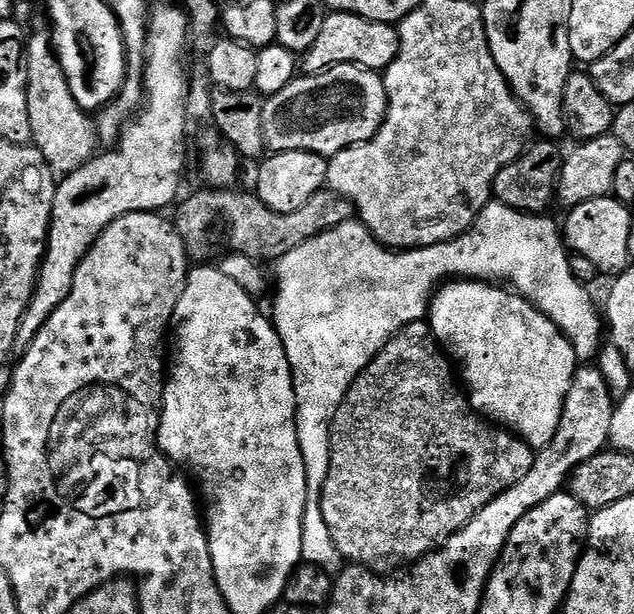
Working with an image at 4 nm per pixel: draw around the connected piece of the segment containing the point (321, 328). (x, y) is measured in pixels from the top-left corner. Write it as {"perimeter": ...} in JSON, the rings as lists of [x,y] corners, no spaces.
{"perimeter":[[[494,200],[488,202],[487,207],[480,212],[478,220],[475,221],[470,230],[466,230],[461,237],[454,238],[448,242],[433,244],[432,246],[423,246],[420,250],[392,250],[378,242],[378,240],[363,227],[362,222],[352,220],[341,224],[337,228],[326,230],[317,236],[313,236],[313,240],[305,240],[305,244],[301,244],[301,248],[293,248],[293,252],[289,252],[284,258],[278,259],[278,261],[274,263],[274,266],[273,290],[275,286],[275,314],[273,313],[273,325],[279,334],[281,344],[285,348],[285,356],[289,360],[291,373],[295,379],[295,423],[297,424],[297,440],[301,444],[301,456],[305,460],[307,503],[305,504],[305,516],[303,517],[303,527],[301,528],[303,562],[306,563],[306,565],[321,568],[326,574],[332,576],[339,575],[339,573],[345,569],[345,563],[341,552],[337,552],[337,548],[333,544],[333,536],[329,536],[329,528],[325,525],[325,516],[321,516],[321,492],[325,488],[325,476],[329,476],[329,460],[331,459],[331,422],[337,416],[337,408],[341,408],[341,404],[347,395],[347,390],[353,384],[355,377],[379,355],[381,348],[385,348],[385,344],[389,344],[391,337],[397,332],[401,332],[409,324],[422,322],[428,317],[431,309],[431,299],[442,283],[448,280],[474,280],[476,282],[506,284],[514,293],[532,302],[557,329],[563,331],[567,341],[571,343],[572,348],[575,350],[576,359],[578,359],[580,363],[590,363],[592,359],[598,355],[601,349],[601,343],[605,338],[605,322],[601,317],[600,307],[599,310],[595,307],[595,302],[591,299],[590,292],[587,291],[590,289],[588,289],[584,283],[578,282],[573,276],[569,251],[563,241],[560,227],[556,225],[556,223],[554,226],[554,224],[547,219],[547,216],[523,214],[519,210],[509,208],[505,204]]]}

